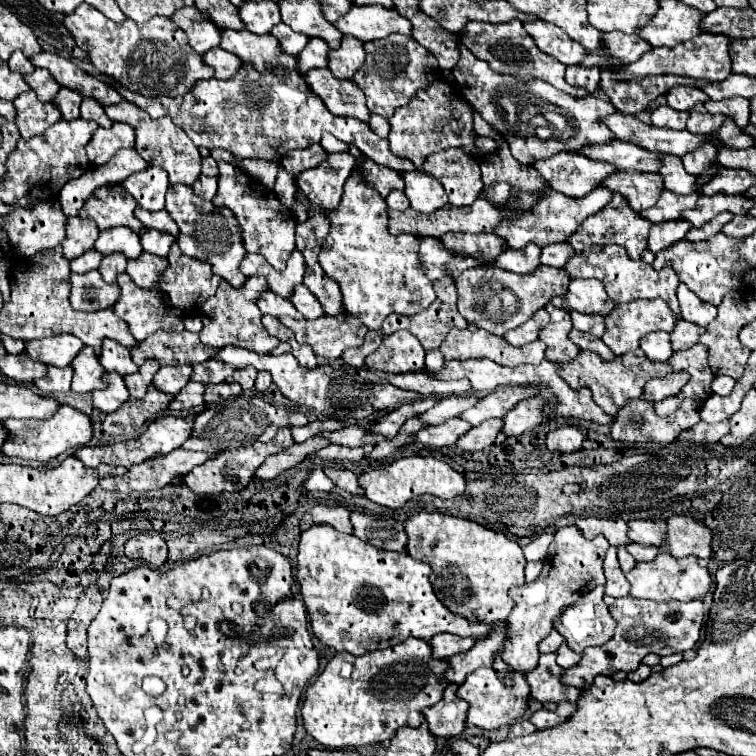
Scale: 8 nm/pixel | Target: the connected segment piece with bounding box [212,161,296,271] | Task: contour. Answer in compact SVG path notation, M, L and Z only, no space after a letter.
M224 161L218 163L218 169L220 169L218 195L214 197L212 203L218 207L232 209L232 213L236 215L236 219L242 227L242 235L244 235L248 253L264 255L264 259L276 271L282 271L286 267L290 253L296 249L296 245L294 245L294 229L296 229L294 213L290 209L286 209L278 201L278 197L272 195L270 189L266 189L264 185L258 185L258 181L254 181L254 177L250 177L248 173L236 169Z

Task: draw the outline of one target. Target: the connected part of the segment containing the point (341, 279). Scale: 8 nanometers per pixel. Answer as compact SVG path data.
M362 155L356 161L356 169L344 183L342 201L336 209L328 213L330 221L330 233L326 235L320 251L320 265L328 277L332 277L344 295L344 309L358 317L368 329L380 329L382 321L390 313L400 315L414 315L424 311L434 299L436 293L432 289L432 283L428 281L426 273L422 273L422 265L418 265L418 237L411 234L392 235L388 231L388 205L386 199L376 189L370 189L366 185L364 173L362 173L362 161L366 161Z

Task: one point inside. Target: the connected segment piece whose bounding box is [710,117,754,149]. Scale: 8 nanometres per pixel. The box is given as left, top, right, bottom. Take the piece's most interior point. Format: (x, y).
(731, 136)

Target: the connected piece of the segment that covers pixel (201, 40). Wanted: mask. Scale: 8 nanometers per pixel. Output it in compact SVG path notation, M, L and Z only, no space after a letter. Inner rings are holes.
M194 5L186 9L178 9L172 21L188 35L188 41L196 53L202 55L220 45L222 29L218 29L218 25L214 25L214 21L206 17L206 13L198 13Z

